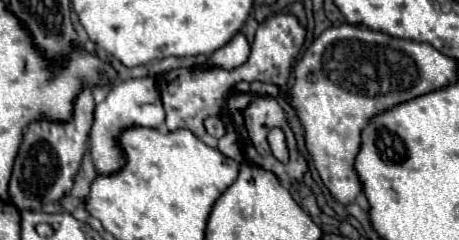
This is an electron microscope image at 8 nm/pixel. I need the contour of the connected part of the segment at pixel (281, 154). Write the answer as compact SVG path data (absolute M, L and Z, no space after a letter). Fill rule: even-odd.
M273 128L268 134L268 143L272 154L279 162L289 162L289 150L287 150L287 140L285 132L281 128Z

